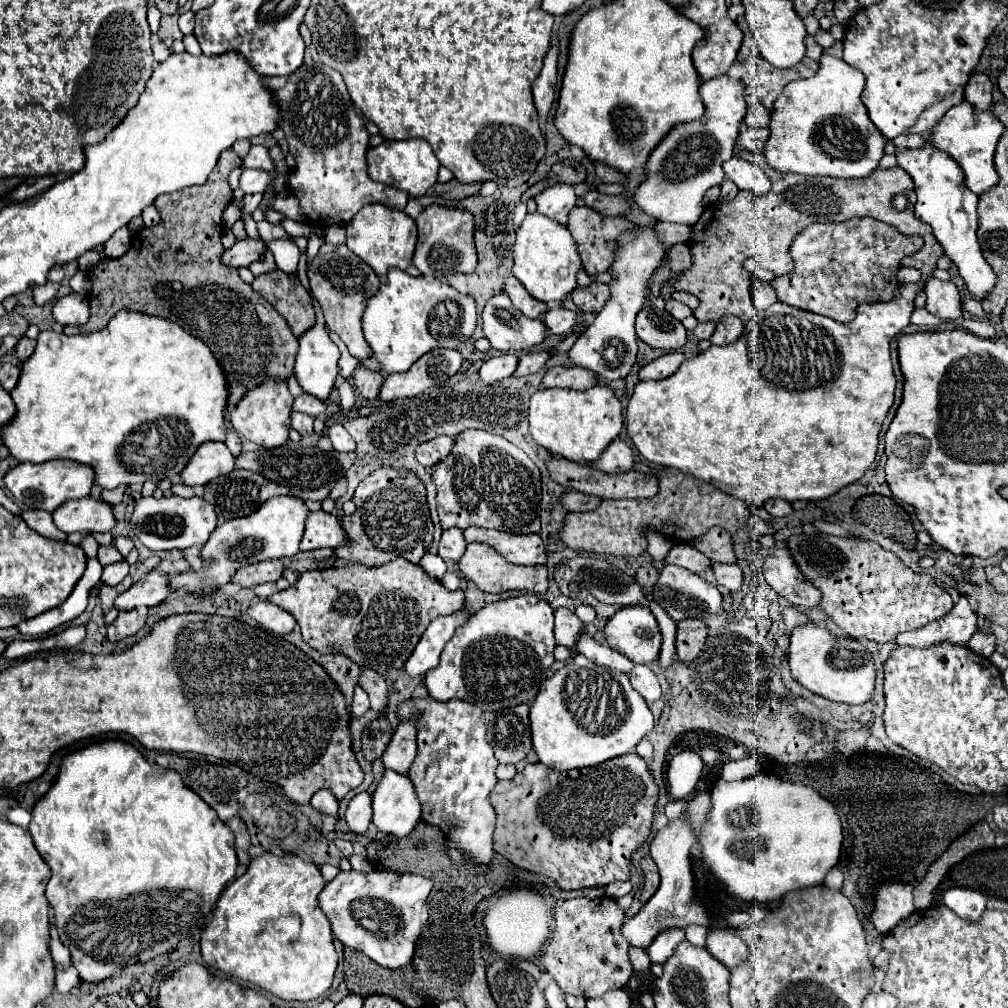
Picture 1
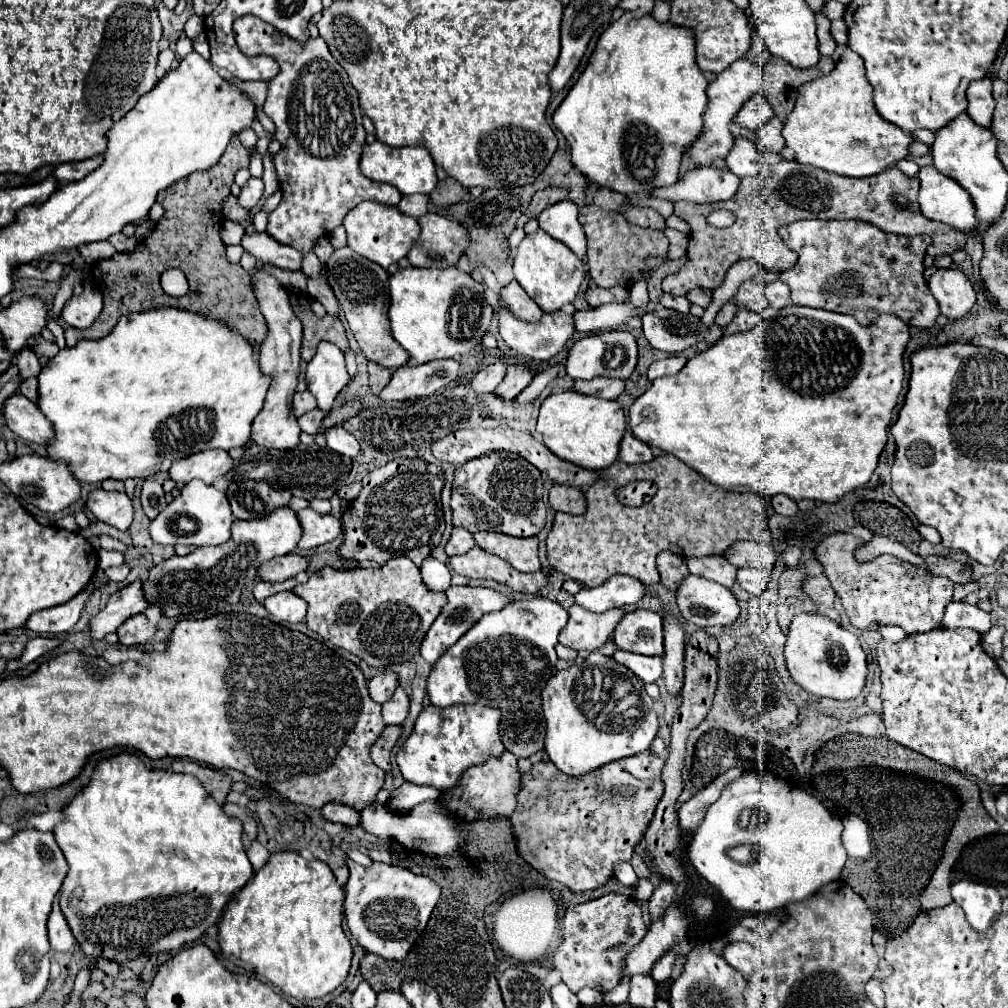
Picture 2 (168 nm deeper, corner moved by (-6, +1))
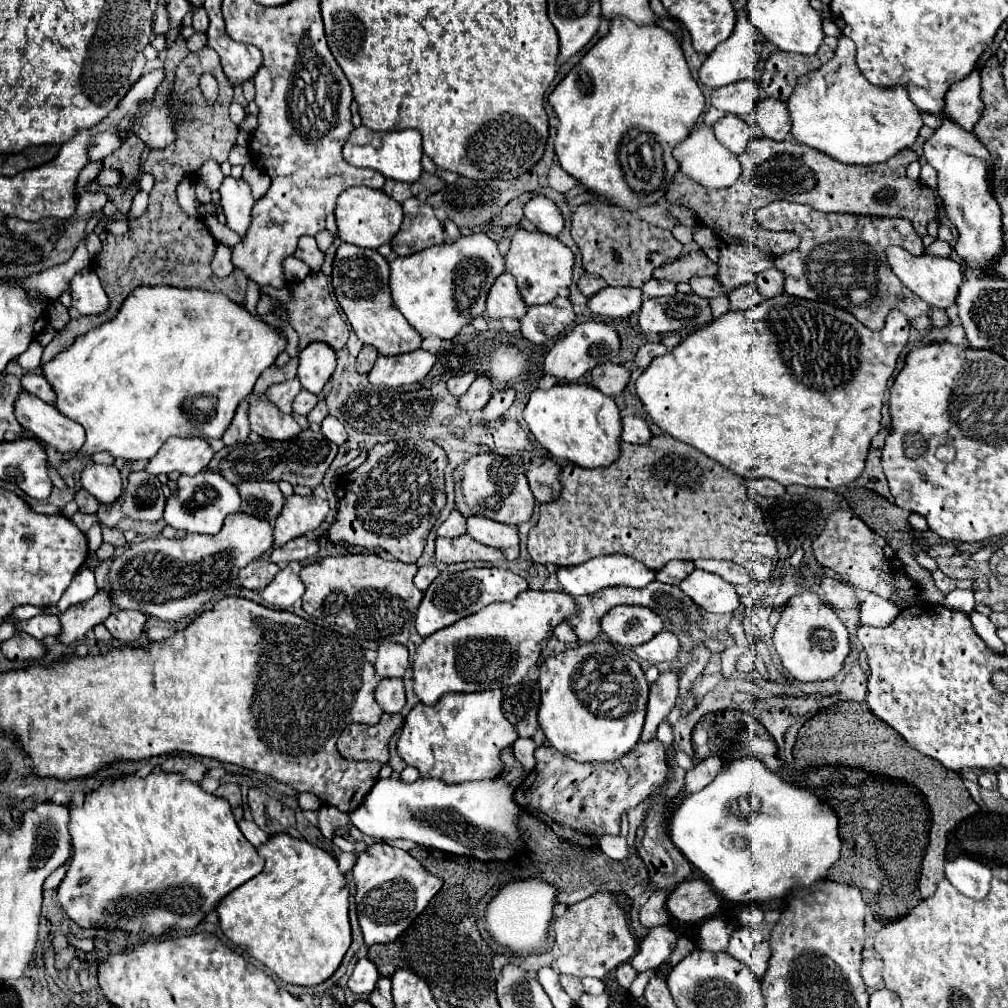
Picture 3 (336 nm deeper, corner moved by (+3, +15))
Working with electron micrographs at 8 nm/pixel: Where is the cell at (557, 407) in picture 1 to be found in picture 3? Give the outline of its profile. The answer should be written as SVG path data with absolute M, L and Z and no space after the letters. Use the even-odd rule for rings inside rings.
M565 383L565 385L553 385L551 389L535 389L529 397L529 403L523 411L523 419L529 425L529 431L537 437L537 441L557 459L565 459L571 465L577 467L609 467L619 459L621 453L621 415L615 405L615 401L607 395L603 395L599 389L591 385L579 385L579 383Z

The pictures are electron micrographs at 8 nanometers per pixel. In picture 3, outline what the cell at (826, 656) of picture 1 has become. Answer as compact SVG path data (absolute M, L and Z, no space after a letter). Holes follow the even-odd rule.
M803 591L785 603L781 611L781 619L773 633L775 649L781 657L783 667L797 681L825 681L833 679L841 667L845 657L849 655L849 631L839 619L839 615L823 603L815 593Z

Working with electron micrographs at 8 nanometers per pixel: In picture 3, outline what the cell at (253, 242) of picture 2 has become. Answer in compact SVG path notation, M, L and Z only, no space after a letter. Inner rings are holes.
M301 237L297 251L295 251L295 257L303 259L311 267L311 271L321 271L323 261L325 261L325 253L319 251L315 237Z

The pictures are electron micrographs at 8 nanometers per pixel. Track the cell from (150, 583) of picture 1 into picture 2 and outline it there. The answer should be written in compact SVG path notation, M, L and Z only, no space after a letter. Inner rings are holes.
M140 579L124 587L122 591L114 593L96 617L90 619L90 631L94 639L104 639L106 633L116 631L128 617L142 613L146 607L150 607L148 599L144 599L144 591L140 591Z

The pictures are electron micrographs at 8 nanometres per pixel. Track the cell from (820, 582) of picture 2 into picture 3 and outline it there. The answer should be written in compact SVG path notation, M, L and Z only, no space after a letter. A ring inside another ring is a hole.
M823 577L821 587L827 595L827 601L837 609L859 609L859 601L855 597L855 587L845 581L837 581L831 577Z

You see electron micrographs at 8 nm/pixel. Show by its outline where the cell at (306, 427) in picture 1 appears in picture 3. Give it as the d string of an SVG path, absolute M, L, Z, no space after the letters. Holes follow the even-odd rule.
M301 389L299 395L293 399L293 411L299 413L299 415L307 415L307 413L317 405L317 401L319 401L317 395Z

